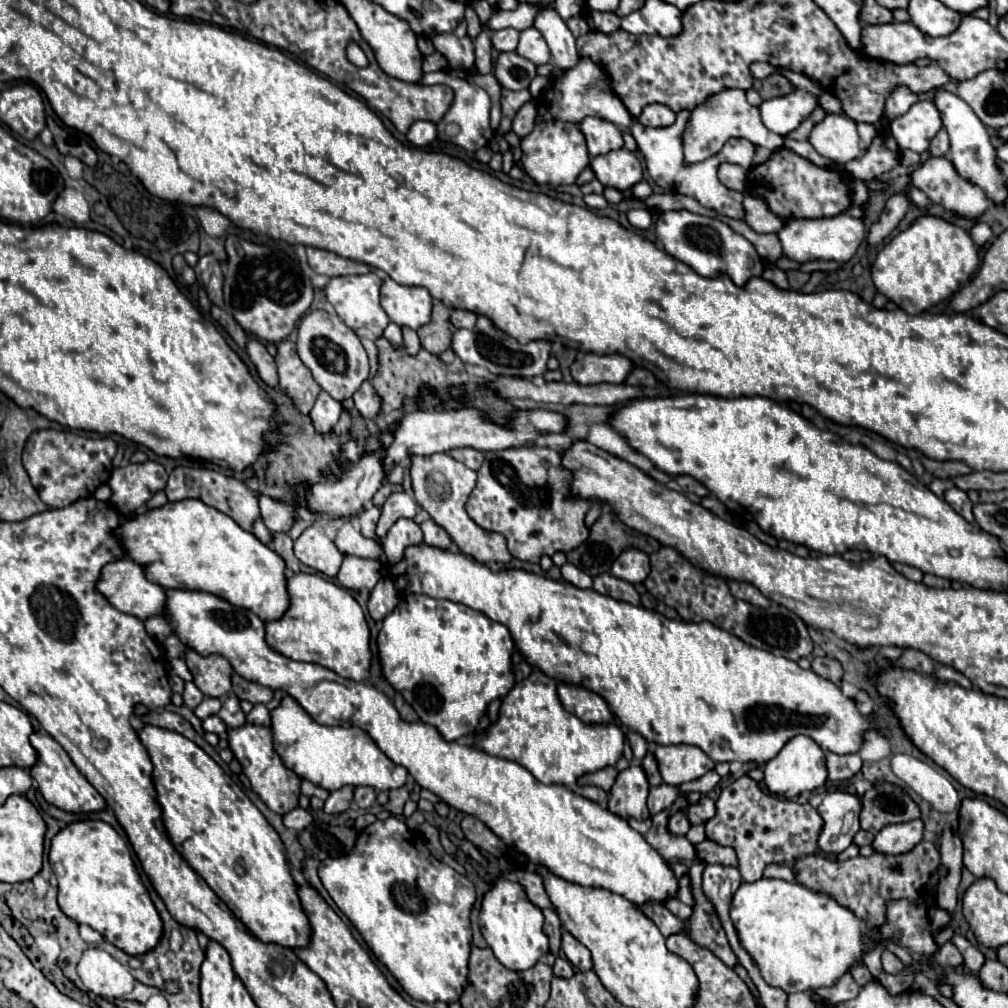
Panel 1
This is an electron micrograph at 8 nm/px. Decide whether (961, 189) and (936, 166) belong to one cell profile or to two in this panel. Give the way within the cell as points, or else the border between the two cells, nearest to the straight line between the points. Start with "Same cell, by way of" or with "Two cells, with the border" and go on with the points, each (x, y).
Same cell, by way of (952, 178)

